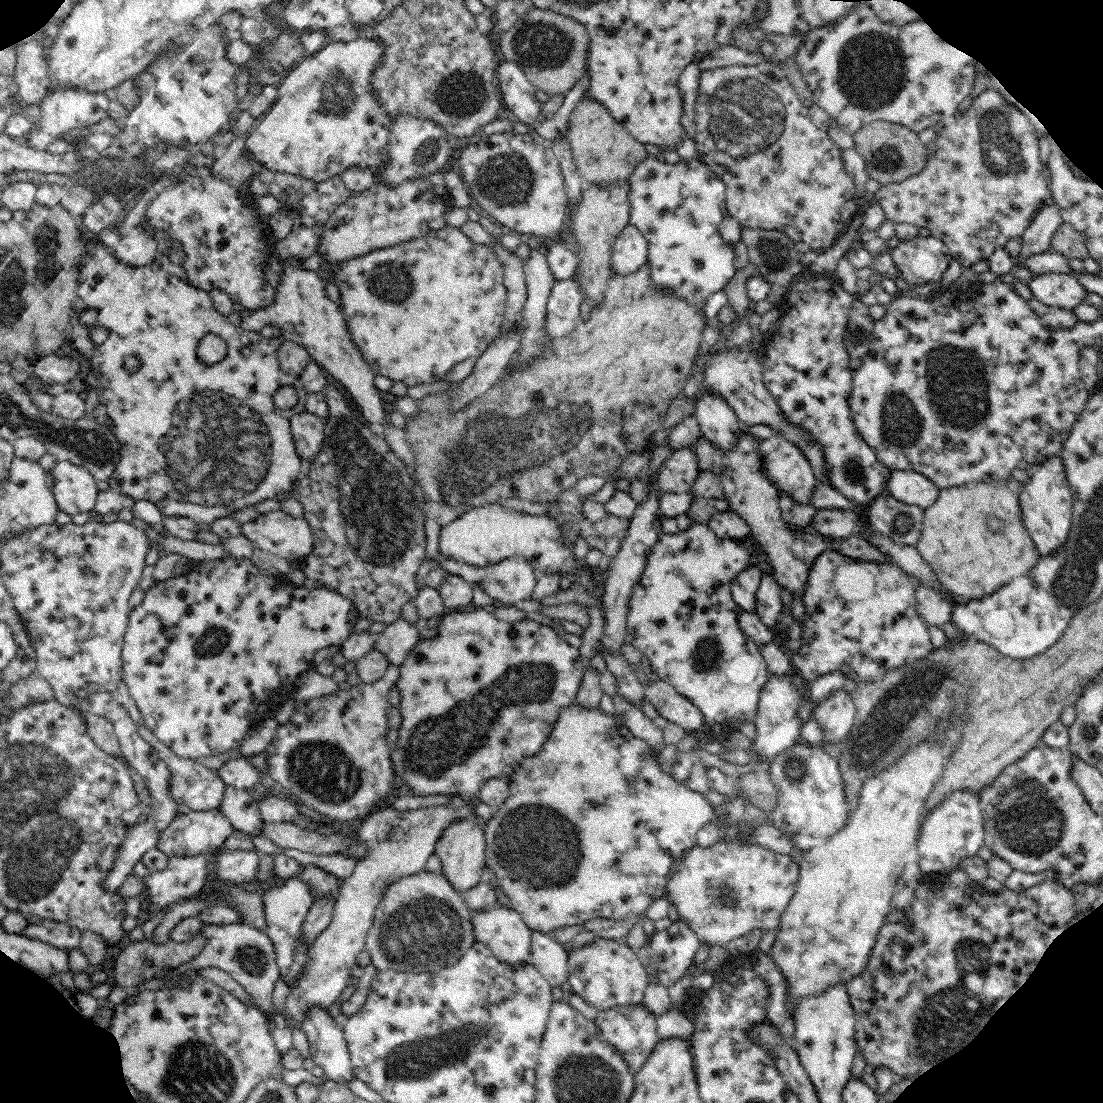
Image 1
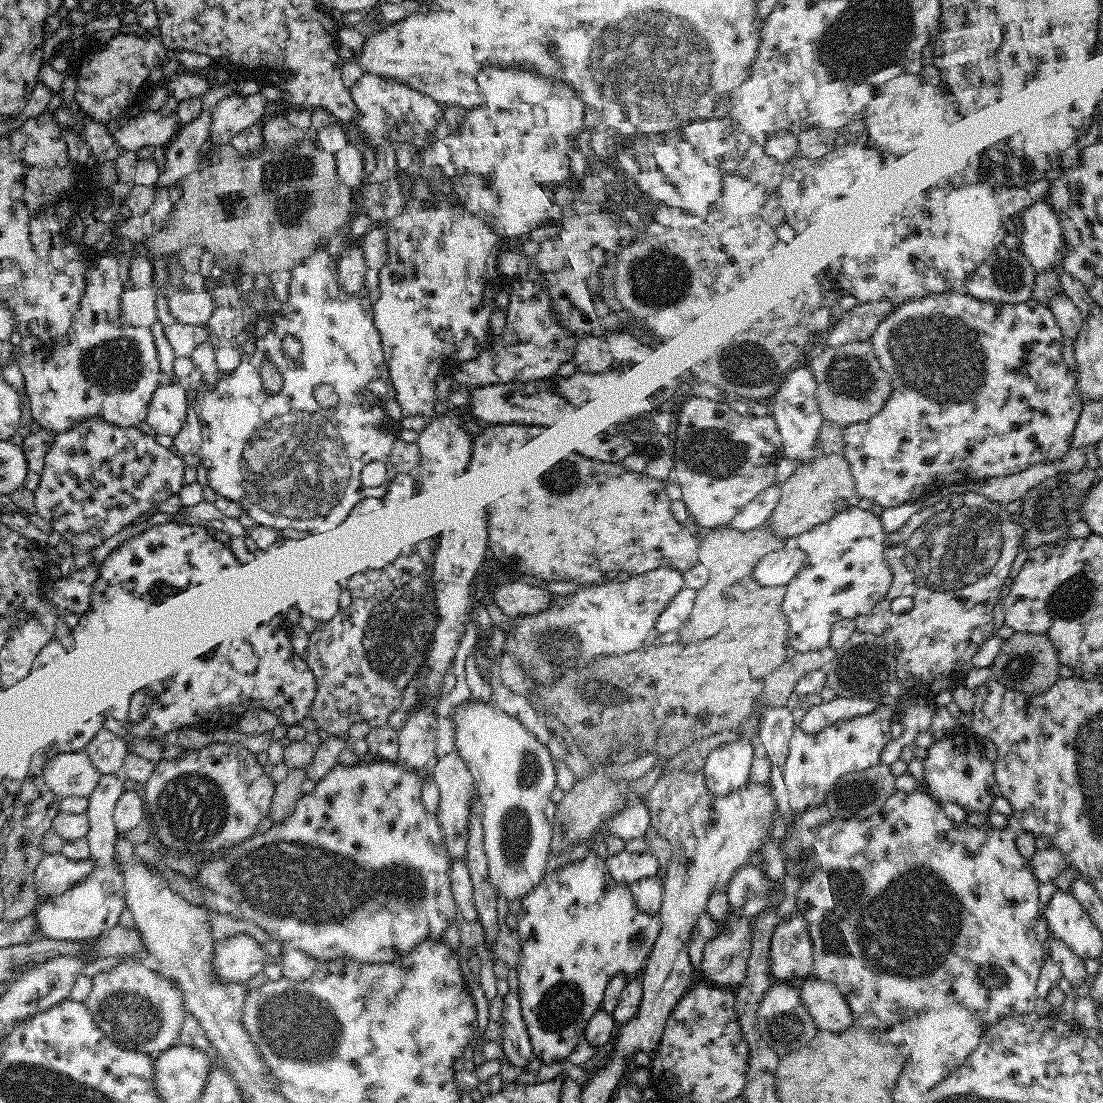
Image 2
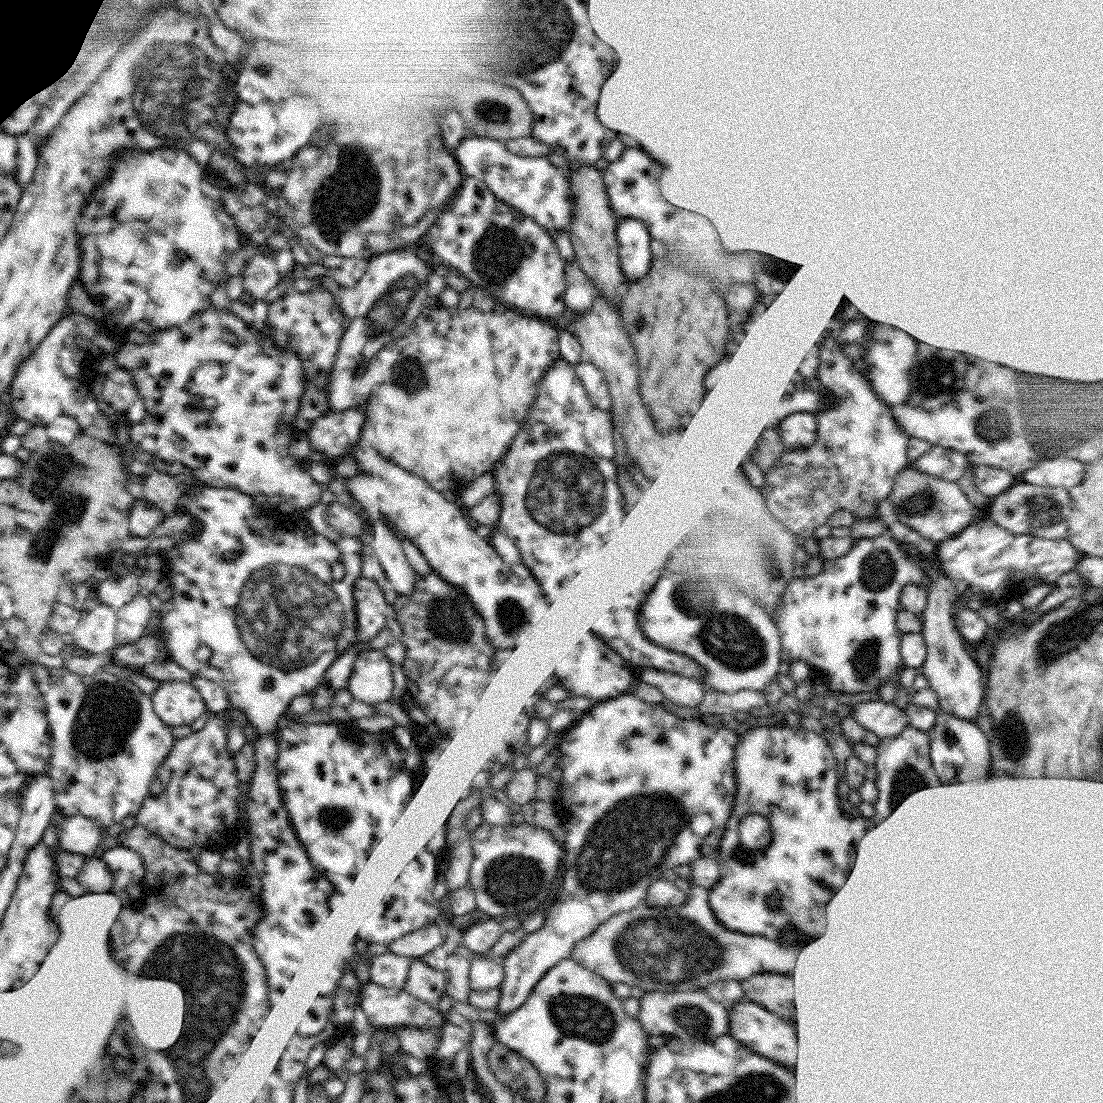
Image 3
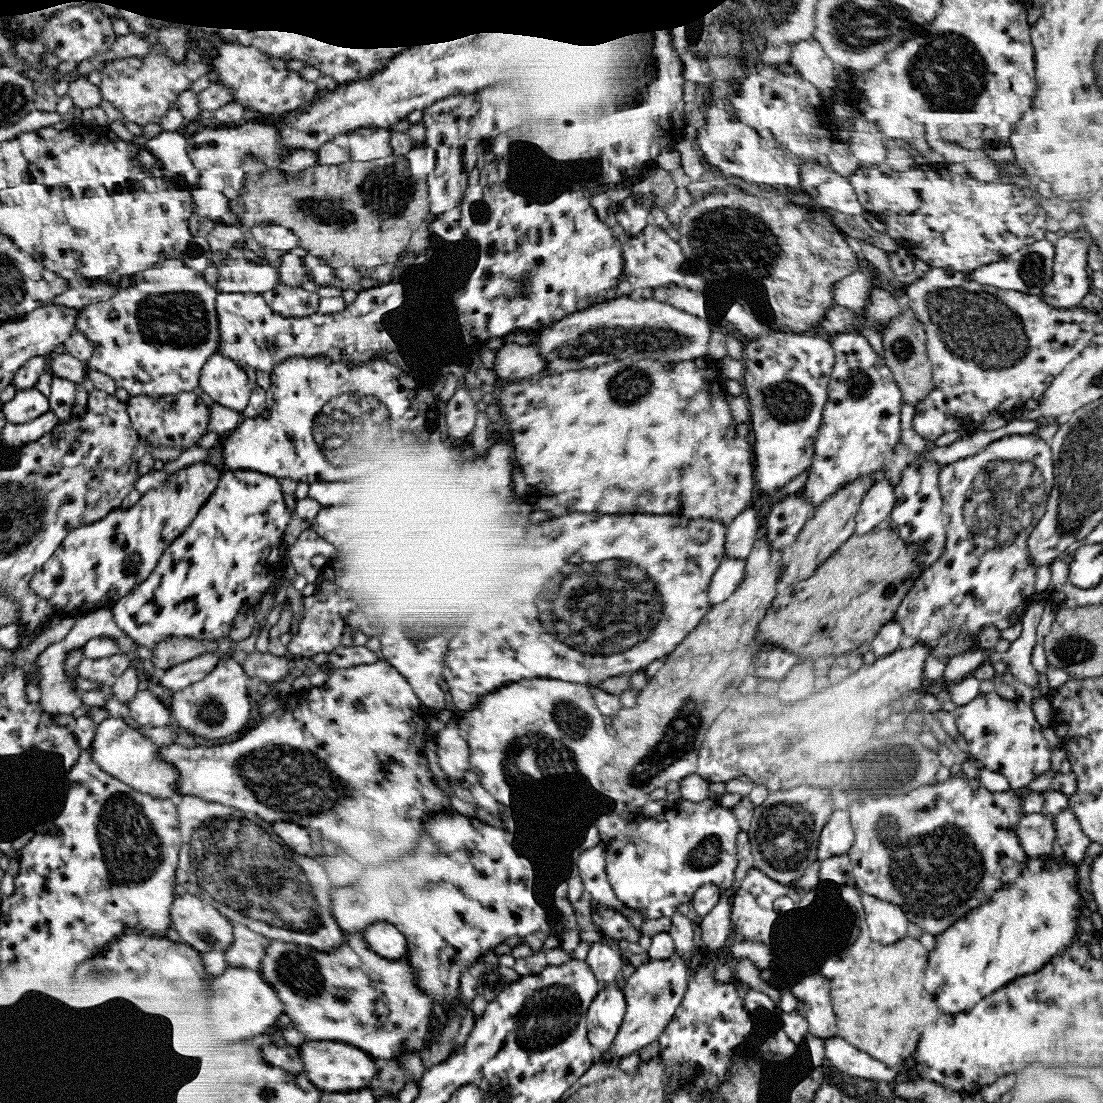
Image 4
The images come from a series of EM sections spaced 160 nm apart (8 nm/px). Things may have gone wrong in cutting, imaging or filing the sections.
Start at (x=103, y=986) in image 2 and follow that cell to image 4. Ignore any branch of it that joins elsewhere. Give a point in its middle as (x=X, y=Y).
(x=199, y=922)

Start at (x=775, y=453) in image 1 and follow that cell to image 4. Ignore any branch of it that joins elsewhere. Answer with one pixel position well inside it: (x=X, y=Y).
(x=836, y=837)

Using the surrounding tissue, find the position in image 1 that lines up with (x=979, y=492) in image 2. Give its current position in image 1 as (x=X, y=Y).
(x=707, y=62)

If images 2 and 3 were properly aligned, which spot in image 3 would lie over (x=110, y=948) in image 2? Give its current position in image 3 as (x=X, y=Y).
(x=607, y=996)

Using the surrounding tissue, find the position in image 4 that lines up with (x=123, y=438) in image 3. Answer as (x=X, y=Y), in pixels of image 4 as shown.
(x=445, y=215)

